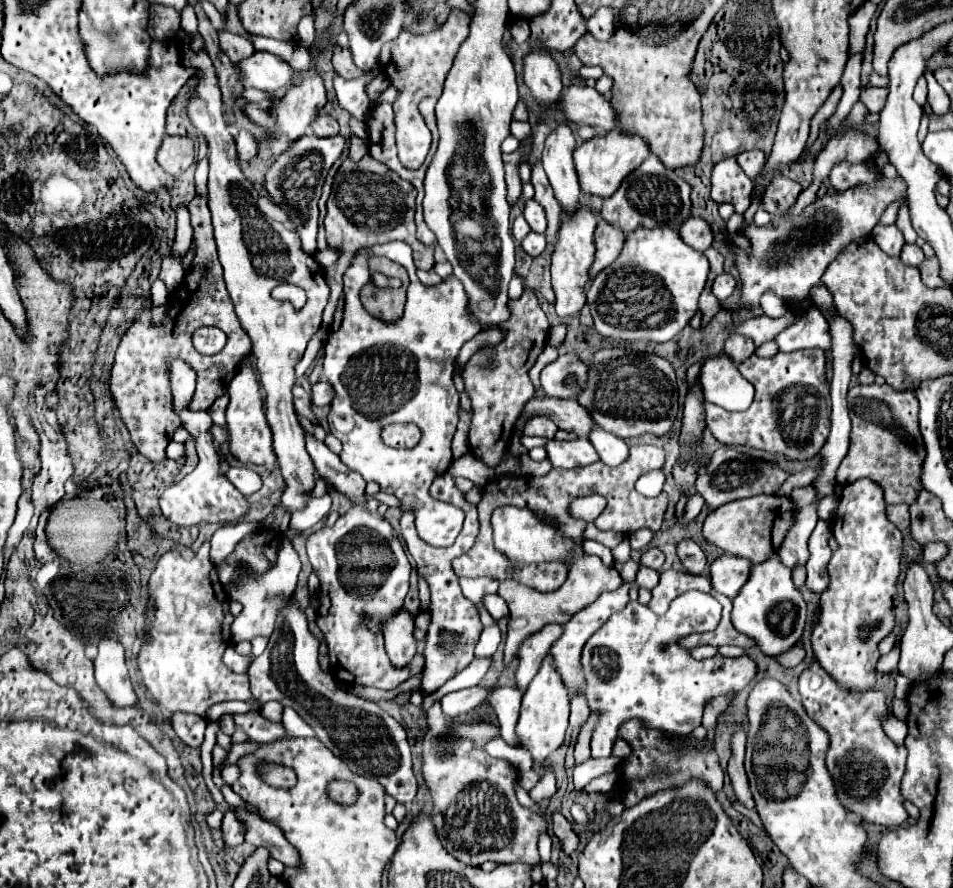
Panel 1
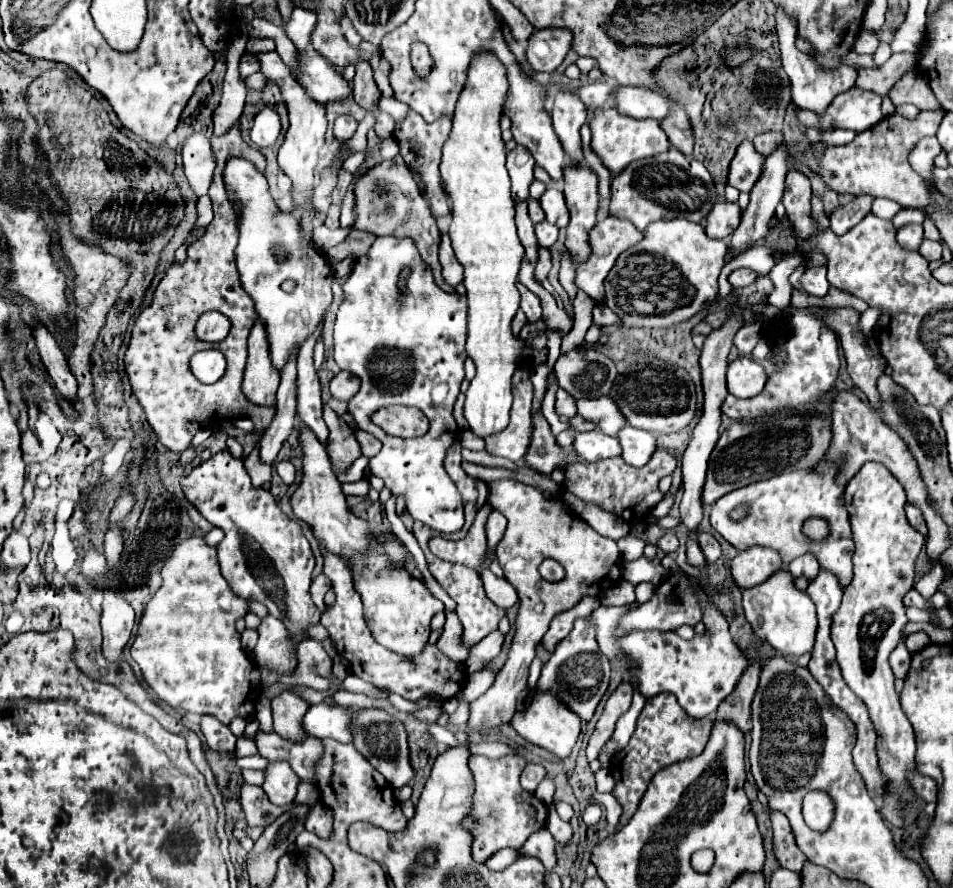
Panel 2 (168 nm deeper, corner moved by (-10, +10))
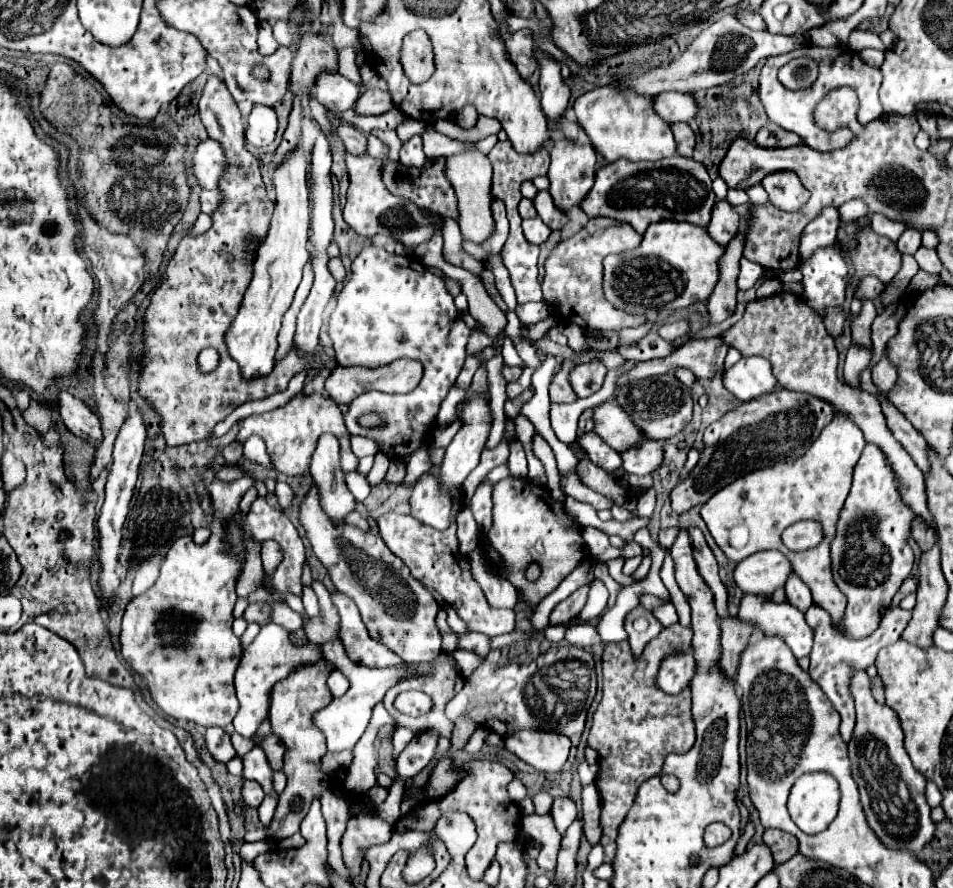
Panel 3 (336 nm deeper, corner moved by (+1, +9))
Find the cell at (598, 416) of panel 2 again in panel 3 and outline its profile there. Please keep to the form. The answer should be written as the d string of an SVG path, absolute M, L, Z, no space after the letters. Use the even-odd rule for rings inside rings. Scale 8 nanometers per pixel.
M605 401L595 407L595 433L619 453L647 441L647 435L615 401Z

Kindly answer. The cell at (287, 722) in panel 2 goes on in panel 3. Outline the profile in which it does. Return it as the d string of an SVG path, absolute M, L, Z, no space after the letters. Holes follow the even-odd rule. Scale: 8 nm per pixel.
M321 657L315 663L303 663L297 665L285 679L281 679L271 689L271 707L269 707L269 721L273 733L281 739L285 745L285 765L283 773L287 775L287 787L279 795L279 805L275 811L275 819L269 827L269 833L275 841L291 837L299 831L299 825L303 817L307 815L311 801L315 797L321 797L321 793L329 787L327 775L321 771L321 759L327 753L325 747L325 735L317 729L313 723L313 715L321 711L325 705L331 703L333 695L327 687L327 677L337 671L335 663Z

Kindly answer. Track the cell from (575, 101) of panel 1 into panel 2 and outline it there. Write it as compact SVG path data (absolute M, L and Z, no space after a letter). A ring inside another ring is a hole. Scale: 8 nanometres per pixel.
M618 86L612 92L614 106L620 114L630 118L662 120L670 112L670 100L658 92L634 86Z

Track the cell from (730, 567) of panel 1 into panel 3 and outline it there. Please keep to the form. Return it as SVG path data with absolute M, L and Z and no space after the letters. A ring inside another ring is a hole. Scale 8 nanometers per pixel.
M759 551L735 567L735 581L745 593L771 595L785 585L791 573L793 567L783 553Z

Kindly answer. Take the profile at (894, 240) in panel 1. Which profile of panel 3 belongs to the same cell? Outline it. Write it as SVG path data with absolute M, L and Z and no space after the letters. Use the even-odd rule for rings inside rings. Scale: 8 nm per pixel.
M905 229L905 233L903 233L903 235L899 237L899 241L897 241L897 249L899 249L901 253L913 255L919 247L921 247L921 231Z

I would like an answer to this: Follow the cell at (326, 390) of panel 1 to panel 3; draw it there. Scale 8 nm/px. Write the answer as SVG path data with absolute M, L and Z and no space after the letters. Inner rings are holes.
M399 359L391 365L379 367L379 369L363 369L363 367L337 367L331 371L331 375L325 381L329 397L333 397L339 405L349 405L355 397L363 395L365 391L379 389L379 391L389 391L389 393L407 393L419 385L423 369L417 365L417 361L411 359Z

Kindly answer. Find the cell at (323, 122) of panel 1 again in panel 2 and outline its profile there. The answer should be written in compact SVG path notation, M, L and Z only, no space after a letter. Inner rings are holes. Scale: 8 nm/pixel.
M338 116L334 122L334 136L338 140L348 140L356 132L356 126L358 122L352 116Z

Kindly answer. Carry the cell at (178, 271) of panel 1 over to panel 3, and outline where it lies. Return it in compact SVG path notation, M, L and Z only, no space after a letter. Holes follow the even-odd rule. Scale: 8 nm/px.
M215 189L215 191L203 191L201 193L201 211L203 213L213 213L217 209L219 201L221 201L219 189Z

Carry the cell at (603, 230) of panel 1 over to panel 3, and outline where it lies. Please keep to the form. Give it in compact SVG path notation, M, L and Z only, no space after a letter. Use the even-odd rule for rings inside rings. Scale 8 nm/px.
M607 217L589 219L579 233L561 241L545 259L545 277L541 283L543 297L553 307L555 317L561 323L577 323L589 335L643 325L647 321L645 315L629 315L623 309L613 307L603 295L603 259L611 253L635 249L639 243L641 235L631 229L631 225Z

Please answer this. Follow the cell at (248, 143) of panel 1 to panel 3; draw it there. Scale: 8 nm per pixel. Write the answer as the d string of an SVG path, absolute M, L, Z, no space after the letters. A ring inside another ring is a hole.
M255 105L255 109L249 115L249 125L245 131L245 137L255 147L265 147L273 143L277 131L277 113L273 107L267 105ZM263 137L263 143L261 143Z

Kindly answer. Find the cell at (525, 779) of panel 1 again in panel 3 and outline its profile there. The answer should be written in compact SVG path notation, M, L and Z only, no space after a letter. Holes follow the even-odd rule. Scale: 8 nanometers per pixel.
M513 779L513 781L509 783L509 797L511 797L511 801L513 801L513 803L519 803L525 795L527 795L525 785L523 785L519 779Z

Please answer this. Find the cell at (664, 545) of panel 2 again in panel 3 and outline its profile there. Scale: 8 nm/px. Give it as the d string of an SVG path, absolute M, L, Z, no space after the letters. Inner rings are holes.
M667 527L667 529L661 529L659 531L659 545L669 549L673 543L675 543L675 537L679 533L679 527Z

